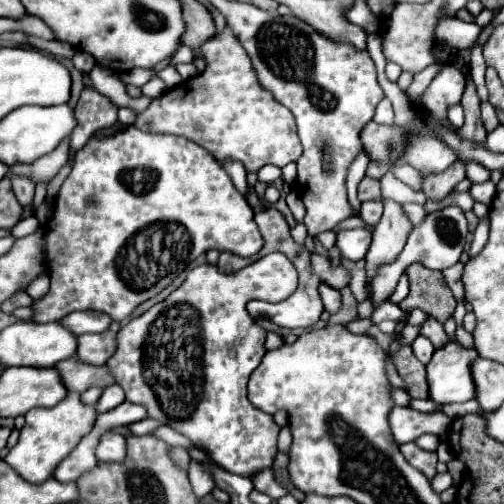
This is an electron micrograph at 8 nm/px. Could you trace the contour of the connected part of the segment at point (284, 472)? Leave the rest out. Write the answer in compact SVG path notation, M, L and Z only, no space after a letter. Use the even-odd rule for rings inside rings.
M278 451L278 453L276 453L276 459L274 459L274 463L272 463L272 471L274 471L274 479L276 479L282 487L286 487L288 493L292 493L292 495L302 493L300 489L292 487L292 481L288 481L288 453L284 453L284 451Z

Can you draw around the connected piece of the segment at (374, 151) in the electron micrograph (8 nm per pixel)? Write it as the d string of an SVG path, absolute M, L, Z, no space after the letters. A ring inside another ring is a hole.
M370 121L362 131L362 145L370 161L396 167L404 163L404 151L410 143L410 129L400 125L378 125Z

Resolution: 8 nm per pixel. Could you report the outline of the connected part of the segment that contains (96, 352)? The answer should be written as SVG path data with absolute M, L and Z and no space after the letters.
M112 331L96 335L80 335L76 357L88 365L104 365L106 359L114 353L114 349L116 349L116 333Z

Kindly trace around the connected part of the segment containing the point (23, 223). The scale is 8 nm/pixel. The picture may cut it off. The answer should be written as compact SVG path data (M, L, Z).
M34 215L24 217L24 219L20 219L20 223L16 223L16 227L12 227L12 237L16 237L16 239L26 237L26 235L34 233L38 227L40 227L40 221Z

